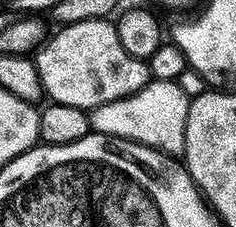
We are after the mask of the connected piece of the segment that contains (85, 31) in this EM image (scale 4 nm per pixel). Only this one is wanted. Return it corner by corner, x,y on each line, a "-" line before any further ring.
87,20
64,26
59,32
35,57
42,92
54,104
90,112
107,103
130,98
152,81
150,64
125,51
112,20

